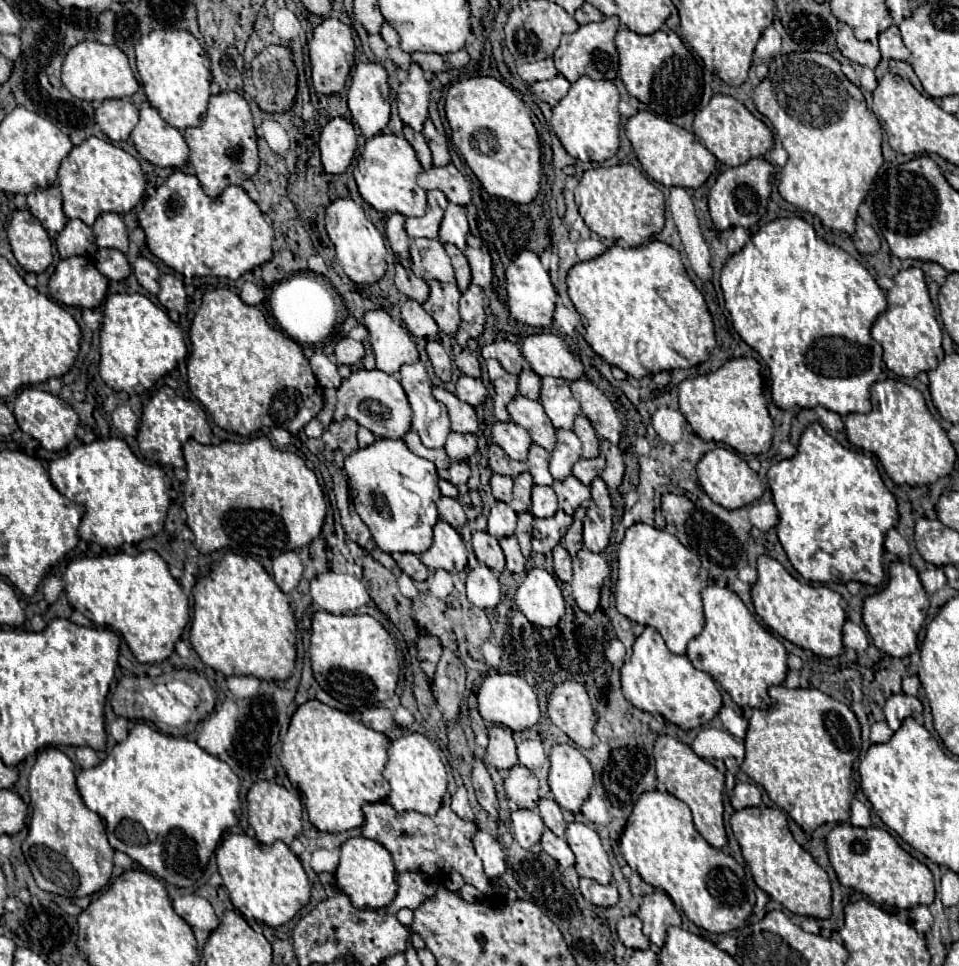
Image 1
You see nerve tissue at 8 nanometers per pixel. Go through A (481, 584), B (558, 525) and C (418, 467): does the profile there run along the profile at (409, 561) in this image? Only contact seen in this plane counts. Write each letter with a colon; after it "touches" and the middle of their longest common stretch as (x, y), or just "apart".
A: apart
B: apart
C: touches (408, 552)

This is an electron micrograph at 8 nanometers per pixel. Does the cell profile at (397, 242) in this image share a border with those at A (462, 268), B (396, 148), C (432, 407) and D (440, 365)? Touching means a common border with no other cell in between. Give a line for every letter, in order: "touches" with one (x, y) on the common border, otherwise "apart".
A: apart
B: touches (397, 212)
C: apart
D: apart

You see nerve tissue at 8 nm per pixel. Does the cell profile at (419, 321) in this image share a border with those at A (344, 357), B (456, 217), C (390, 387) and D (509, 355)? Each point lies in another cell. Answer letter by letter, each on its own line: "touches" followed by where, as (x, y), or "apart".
A: apart
B: apart
C: apart
D: apart

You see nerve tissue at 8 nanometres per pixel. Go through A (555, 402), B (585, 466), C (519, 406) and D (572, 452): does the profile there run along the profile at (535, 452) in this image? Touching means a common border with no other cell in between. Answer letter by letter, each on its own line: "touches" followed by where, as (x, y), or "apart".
A: apart
B: apart
C: touches (541, 446)
D: touches (548, 466)

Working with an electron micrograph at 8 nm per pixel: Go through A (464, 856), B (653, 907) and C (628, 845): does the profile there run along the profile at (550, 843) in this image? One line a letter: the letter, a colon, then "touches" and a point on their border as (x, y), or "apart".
A: apart
B: apart
C: apart

